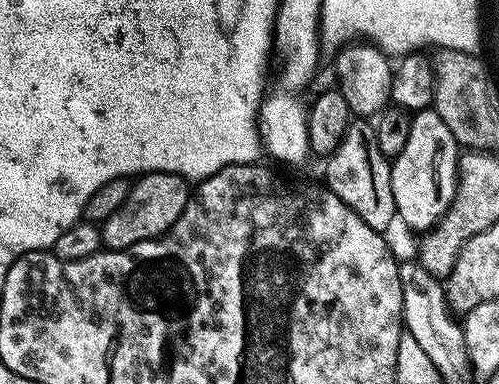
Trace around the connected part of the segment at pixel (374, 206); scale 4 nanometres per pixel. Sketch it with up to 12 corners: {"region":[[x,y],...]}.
{"region":[[350,121],[324,185],[368,226],[397,218],[376,129]]}

